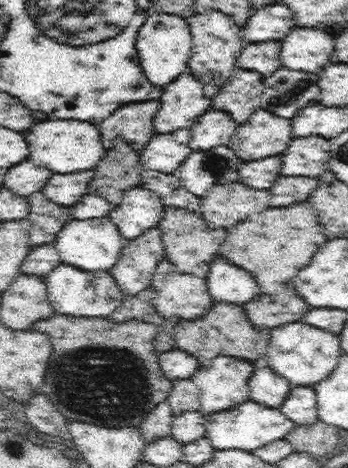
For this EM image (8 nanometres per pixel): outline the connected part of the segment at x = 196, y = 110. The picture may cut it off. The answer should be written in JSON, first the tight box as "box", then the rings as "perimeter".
{"box":[155,71,212,133],"perimeter":[[[188,71],[175,79],[169,91],[163,88],[161,105],[155,119],[157,133],[173,133],[177,129],[191,129],[197,119],[211,109],[212,98],[205,97],[203,83]]]}

